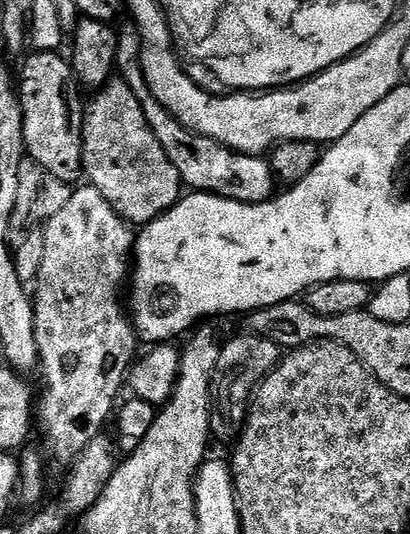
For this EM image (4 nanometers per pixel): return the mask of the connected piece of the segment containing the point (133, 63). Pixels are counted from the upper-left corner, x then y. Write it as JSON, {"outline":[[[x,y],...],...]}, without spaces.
{"outline":[[[136,27],[120,29],[117,32],[116,71],[120,79],[131,86],[135,98],[143,106],[143,114],[147,114],[147,122],[159,138],[159,146],[163,146],[163,154],[171,158],[171,166],[179,170],[179,178],[186,189],[195,192],[210,192],[213,196],[227,198],[244,204],[262,204],[273,199],[275,195],[275,177],[268,159],[264,155],[252,156],[231,150],[219,142],[199,132],[193,132],[181,124],[178,117],[173,116],[153,97],[149,83],[145,81],[145,72],[141,69],[141,33]]]}

